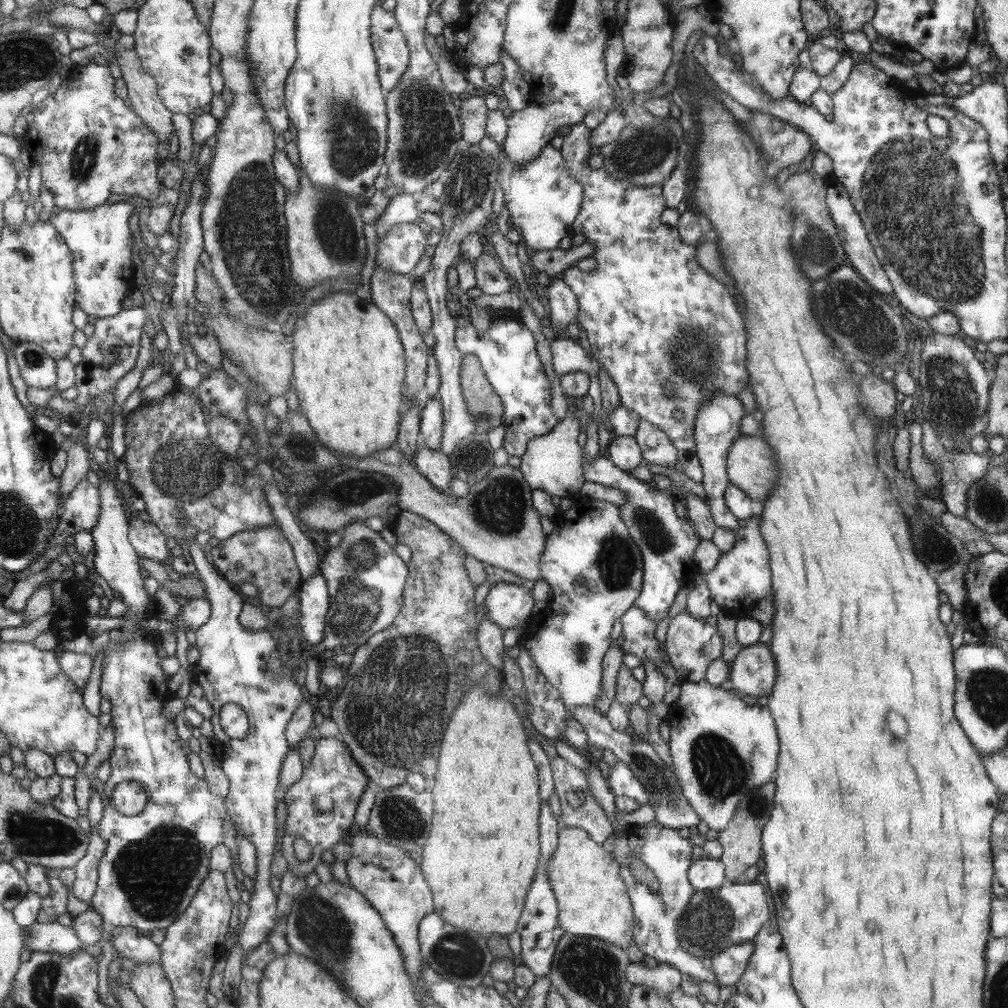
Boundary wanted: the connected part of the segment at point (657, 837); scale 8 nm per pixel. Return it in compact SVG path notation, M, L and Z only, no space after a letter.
M656 820L646 826L629 828L630 849L638 861L643 862L658 878L658 892L654 894L648 886L636 881L628 865L622 866L622 878L628 885L628 896L634 913L633 942L644 950L644 954L652 956L658 963L668 963L680 970L683 975L696 981L706 980L720 988L714 971L702 963L702 958L695 957L680 946L678 922L696 890L688 878L688 870L693 866L691 860L693 845L678 831L672 827L665 827Z

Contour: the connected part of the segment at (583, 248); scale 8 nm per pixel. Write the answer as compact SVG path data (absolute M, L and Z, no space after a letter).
M584 242L580 247L571 247L569 250L538 250L530 260L530 266L535 272L546 273L552 277L566 271L584 258L593 257L594 248Z

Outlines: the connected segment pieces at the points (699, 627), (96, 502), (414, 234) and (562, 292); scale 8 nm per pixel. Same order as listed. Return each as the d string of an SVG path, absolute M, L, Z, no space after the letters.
M686 609L671 618L665 644L672 666L679 671L680 677L688 682L704 680L708 667L712 664L712 661L721 658L722 647L724 647L717 628L707 623L704 619L692 617Z
M88 477L78 485L68 497L68 503L61 511L61 524L51 546L64 544L65 538L75 534L77 537L98 527L102 513L102 492Z
M418 223L398 224L379 242L376 267L388 273L410 275L425 253L427 236Z
M555 280L547 287L550 316L546 322L552 327L554 340L565 338L570 324L577 322L579 303L572 289L563 280Z

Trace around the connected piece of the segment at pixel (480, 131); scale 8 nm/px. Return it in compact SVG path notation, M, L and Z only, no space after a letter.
M471 91L463 97L459 118L463 122L463 140L469 145L478 144L487 136L485 128L489 108L480 92Z

